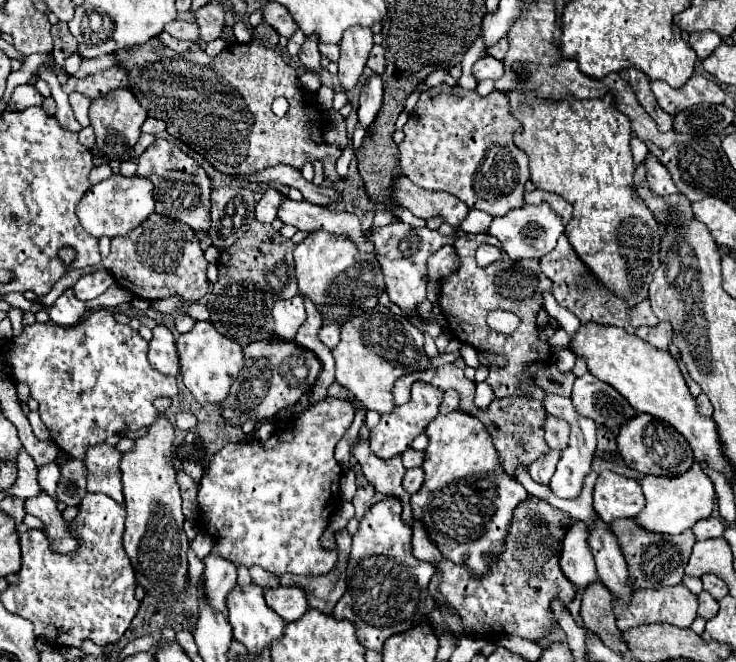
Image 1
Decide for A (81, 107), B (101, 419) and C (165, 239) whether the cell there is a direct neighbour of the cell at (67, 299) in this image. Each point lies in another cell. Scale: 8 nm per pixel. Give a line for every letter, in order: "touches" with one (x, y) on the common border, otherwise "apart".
A: apart
B: touches (71, 324)
C: touches (60, 295)

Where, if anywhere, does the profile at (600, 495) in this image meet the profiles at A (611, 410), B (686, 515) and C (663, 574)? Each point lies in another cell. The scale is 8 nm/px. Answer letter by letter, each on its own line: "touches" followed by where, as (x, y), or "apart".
A: apart
B: touches (644, 497)
C: touches (622, 517)

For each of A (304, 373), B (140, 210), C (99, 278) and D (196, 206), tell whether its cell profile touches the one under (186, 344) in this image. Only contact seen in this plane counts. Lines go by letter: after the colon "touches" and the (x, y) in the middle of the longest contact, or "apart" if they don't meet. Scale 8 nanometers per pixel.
A: touches (236, 377)
B: apart
C: apart
D: apart

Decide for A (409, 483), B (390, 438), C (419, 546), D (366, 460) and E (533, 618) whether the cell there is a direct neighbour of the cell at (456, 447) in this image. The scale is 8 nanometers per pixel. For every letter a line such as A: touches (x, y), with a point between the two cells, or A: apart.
A: touches (422, 483)
B: touches (431, 422)
C: touches (430, 538)
D: touches (411, 507)
E: touches (497, 556)

